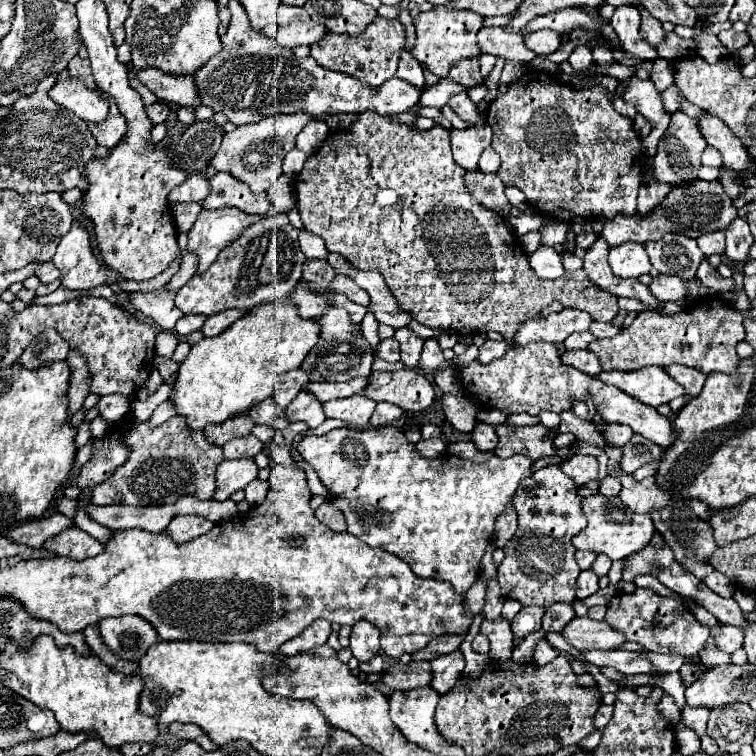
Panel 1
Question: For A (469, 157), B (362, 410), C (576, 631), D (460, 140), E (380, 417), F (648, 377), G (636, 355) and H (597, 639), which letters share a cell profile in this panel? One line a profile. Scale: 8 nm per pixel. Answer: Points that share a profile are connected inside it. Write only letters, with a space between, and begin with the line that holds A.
A D
B
C H
E
F
G

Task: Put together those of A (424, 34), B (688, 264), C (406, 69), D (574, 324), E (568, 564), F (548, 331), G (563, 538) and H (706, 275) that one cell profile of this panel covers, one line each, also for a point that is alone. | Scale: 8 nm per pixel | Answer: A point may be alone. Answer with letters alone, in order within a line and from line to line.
A
B
C
D F
E G
H

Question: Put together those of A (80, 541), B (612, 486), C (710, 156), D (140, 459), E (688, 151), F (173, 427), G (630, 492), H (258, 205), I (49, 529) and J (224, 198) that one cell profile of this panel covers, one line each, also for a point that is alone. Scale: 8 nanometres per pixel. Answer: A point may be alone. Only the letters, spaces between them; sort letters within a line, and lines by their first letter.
A
B
C
D F
E
G
H J
I

